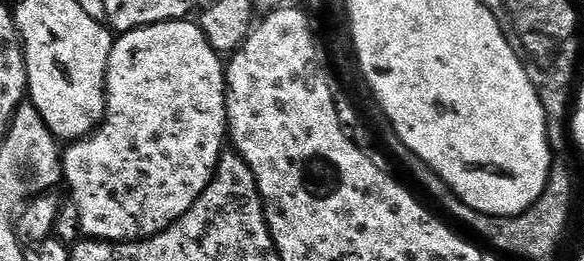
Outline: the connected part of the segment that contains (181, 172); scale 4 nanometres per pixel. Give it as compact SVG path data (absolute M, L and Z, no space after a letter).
M192 19L168 20L158 24L145 24L130 32L120 33L114 39L109 65L105 71L105 118L97 126L96 132L84 136L82 140L74 140L64 149L61 170L64 183L69 183L71 202L79 210L81 231L91 240L110 240L112 244L126 244L129 240L146 240L149 236L162 232L171 226L203 194L207 188L217 164L221 161L221 153L227 144L229 119L225 105L225 70L222 53L217 52L203 34L200 23Z

